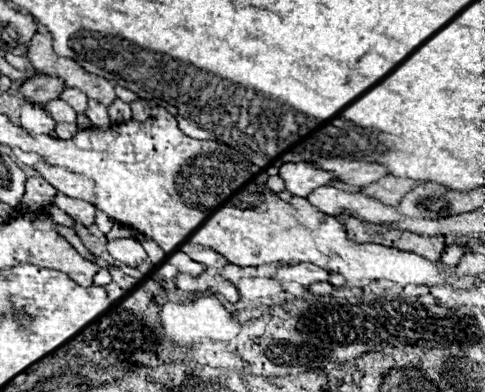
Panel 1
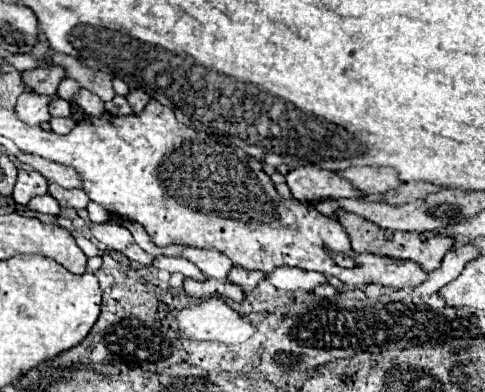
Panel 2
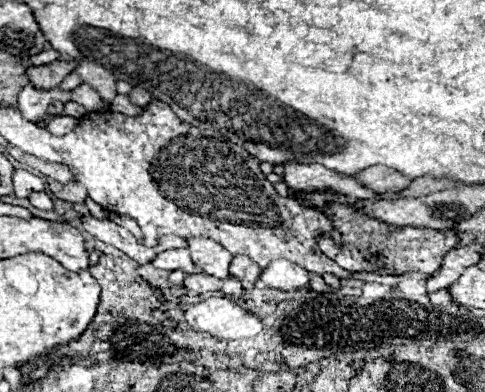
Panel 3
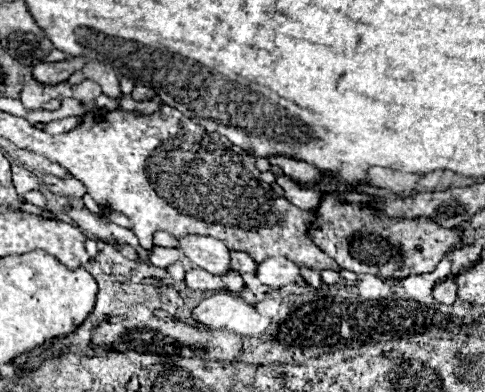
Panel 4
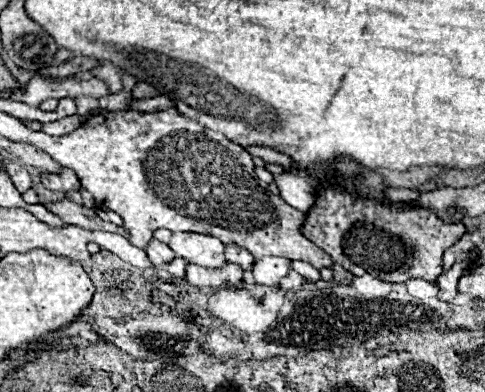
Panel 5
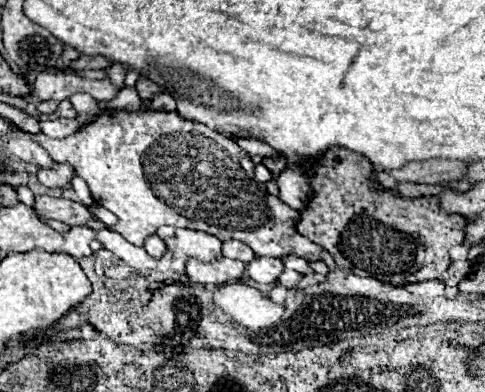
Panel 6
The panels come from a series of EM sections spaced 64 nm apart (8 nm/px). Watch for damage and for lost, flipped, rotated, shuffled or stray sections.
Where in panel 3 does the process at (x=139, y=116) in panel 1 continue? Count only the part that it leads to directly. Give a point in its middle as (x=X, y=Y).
(x=138, y=96)

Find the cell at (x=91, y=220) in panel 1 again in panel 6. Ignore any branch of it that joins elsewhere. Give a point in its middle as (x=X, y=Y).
(x=61, y=175)

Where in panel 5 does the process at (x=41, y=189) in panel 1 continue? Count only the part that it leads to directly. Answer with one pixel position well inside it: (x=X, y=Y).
(x=22, y=179)

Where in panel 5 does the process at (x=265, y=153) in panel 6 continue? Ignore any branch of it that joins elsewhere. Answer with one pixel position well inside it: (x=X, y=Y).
(x=274, y=158)

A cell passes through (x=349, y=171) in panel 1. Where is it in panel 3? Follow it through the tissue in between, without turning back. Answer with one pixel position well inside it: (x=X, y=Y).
(x=383, y=180)

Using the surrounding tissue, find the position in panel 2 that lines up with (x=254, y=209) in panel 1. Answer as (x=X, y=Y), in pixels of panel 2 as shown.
(x=262, y=219)

